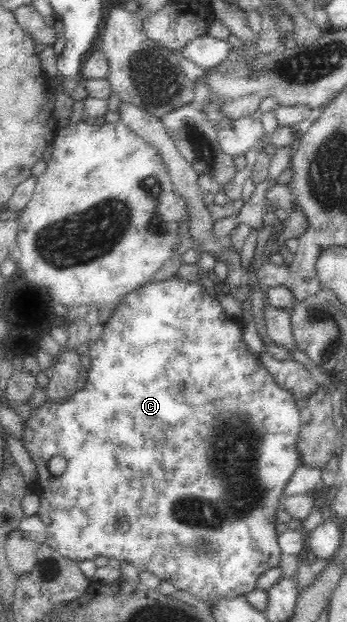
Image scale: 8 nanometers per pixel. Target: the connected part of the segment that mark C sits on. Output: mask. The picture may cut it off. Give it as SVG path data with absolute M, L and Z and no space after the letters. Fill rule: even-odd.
M176 275L170 279L157 282L148 282L139 288L136 288L133 292L125 295L125 299L120 301L115 307L114 313L110 316L110 319L103 324L103 333L99 338L93 342L89 341L89 357L90 357L90 368L88 369L88 377L85 384L85 387L75 391L72 395L65 397L61 402L52 402L47 400L42 407L33 409L30 411L30 416L23 423L22 431L22 443L24 448L28 451L28 455L32 460L32 463L36 466L36 471L38 472L38 480L35 481L31 490L33 490L40 498L40 507L38 509L38 517L44 523L47 530L47 544L55 549L60 555L67 557L68 559L74 561L84 561L94 560L98 555L102 557L108 557L112 559L118 559L118 561L127 561L131 563L139 572L148 571L148 573L154 573L156 577L160 577L162 580L168 580L172 582L174 588L177 590L186 591L196 597L198 601L202 601L208 606L214 606L215 602L222 600L223 598L236 598L241 596L246 596L250 591L253 591L256 588L256 581L260 577L261 573L272 569L272 567L278 566L280 559L282 559L282 550L278 545L278 531L276 530L276 519L277 519L277 509L281 507L282 499L284 498L283 494L290 481L290 477L296 472L302 462L300 461L301 457L299 456L299 451L297 449L296 439L298 439L298 433L300 433L301 419L300 419L300 410L298 409L296 403L296 397L292 395L292 392L288 391L286 388L280 387L274 377L268 373L266 366L260 362L258 354L250 348L248 344L244 342L244 336L242 336L242 329L244 323L235 319L228 314L220 301L215 298L215 296L210 296L210 293L206 290L206 287L202 286L200 282L191 282L186 279L180 279ZM54 456L62 456L68 462L66 471L58 477L54 477L52 473L48 470L48 462Z

